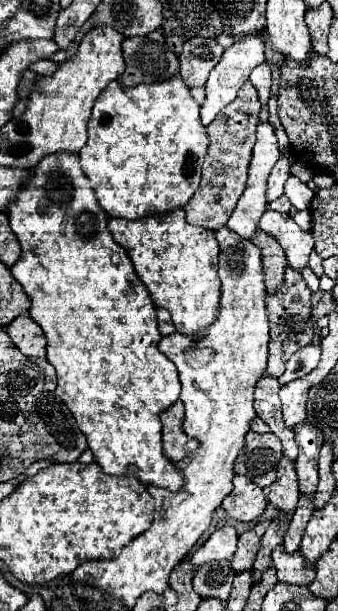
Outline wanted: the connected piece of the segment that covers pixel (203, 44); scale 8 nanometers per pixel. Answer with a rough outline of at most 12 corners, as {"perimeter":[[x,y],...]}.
{"perimeter":[[192,37],[178,55],[182,81],[204,87],[224,49]]}

